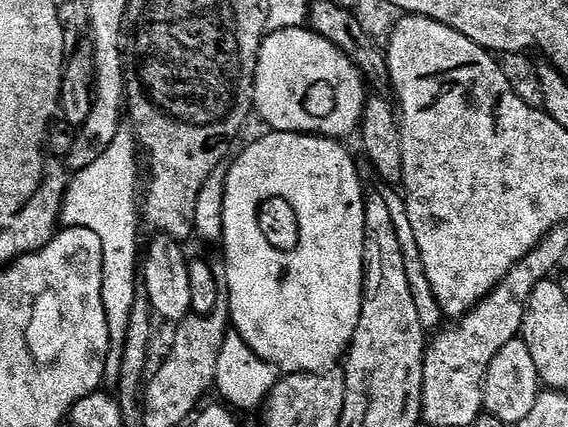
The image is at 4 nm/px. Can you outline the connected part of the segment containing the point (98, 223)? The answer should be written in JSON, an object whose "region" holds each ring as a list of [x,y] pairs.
{"region":[[[122,127],[117,131],[110,147],[107,147],[94,163],[77,172],[69,180],[60,215],[60,225],[63,228],[89,229],[94,231],[94,235],[98,235],[98,239],[102,239],[102,297],[112,345],[107,357],[105,378],[110,381],[117,380],[120,376],[121,355],[128,337],[132,313],[138,301],[137,263],[142,253],[142,245],[136,242],[136,227],[140,221],[142,223],[142,217],[138,212],[138,197],[136,201],[136,153],[138,154],[138,142],[133,130]]]}

